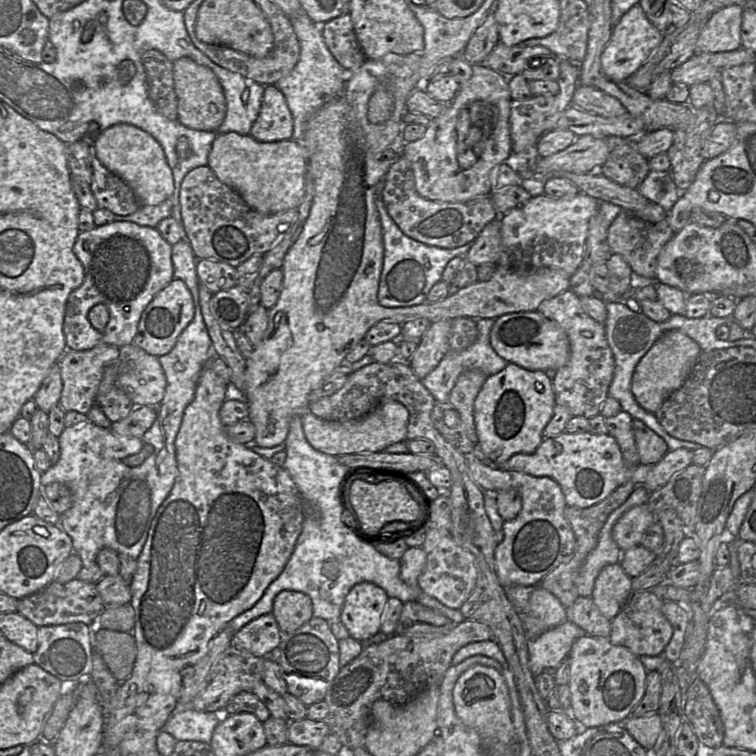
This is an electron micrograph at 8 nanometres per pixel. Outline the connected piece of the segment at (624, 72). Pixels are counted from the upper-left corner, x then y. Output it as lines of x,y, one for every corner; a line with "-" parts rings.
632,6
612,28
601,55
601,74
612,80
625,81
652,56
662,39
663,33
649,21
641,6

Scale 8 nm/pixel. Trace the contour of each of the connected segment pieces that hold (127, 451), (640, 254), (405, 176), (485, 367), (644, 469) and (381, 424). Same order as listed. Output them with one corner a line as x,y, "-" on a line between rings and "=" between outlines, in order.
194,267
193,276
188,275
187,278
187,284
194,296
194,317
178,336
170,352
158,357
167,385
164,397
156,407
157,416
153,425
142,436
137,437
117,435
111,429
99,427
89,420
80,426
65,427
58,437
60,447
58,461
41,474
42,487
52,482
60,482
65,484
72,493
72,505
60,515
59,525
71,538
73,553
79,555
83,566
96,563
99,551
106,547
136,560
145,544
159,506
173,488
177,476
175,439
184,410
194,398
203,367
216,357
212,354
211,338
202,316
199,303
200,282
198,276
195,276
195,271
196,267
=
622,211
608,228
607,243
613,253
624,257
636,276
656,279
658,256
675,234
676,232
666,219
651,223
640,219
633,213
=
400,149
400,155
399,155
398,159
394,163
391,164
389,170
387,171
387,174
385,175
385,178
383,180
383,189
382,189
382,193
381,193
381,199
385,205
385,208
387,210
389,216
393,219
393,221
397,224
397,226
400,228
400,230
405,235
407,235
408,237
410,237
418,242
423,243
423,244
426,244
429,246
436,246
436,247
440,247
440,248
446,248
446,249
457,248
457,247
463,246
468,243
473,243
474,240
479,235
479,233
484,229
484,227
498,216
496,213
496,210
493,206
493,203
492,203
491,194
481,195
479,197
476,197
476,198
471,199
466,202
456,202
456,203
431,201
431,200
421,197
415,188
415,180
414,180
414,174
412,171
411,164
401,154
401,149
=
479,318
475,319
478,328
477,340
468,348
461,351
450,350
440,361
438,366
421,380
424,387
434,397
436,402
446,403
449,401
450,393
455,386
459,376
466,370
478,369
487,376
502,371
508,362
499,356
490,343
490,331
496,319
=
563,432
563,433
559,434
558,436
544,439
534,453
532,453
532,454
515,454
512,457
510,457
507,461
503,462
500,465
495,465
495,466
498,467
499,469
502,469
505,471
514,470
514,471
524,472
526,474
529,474
529,475
532,475
535,477
550,477
550,478
554,479
560,485
560,487
562,489
566,505
570,506
570,507
578,507
578,508
587,508
587,507
590,507
592,505
599,503
600,501
602,501
606,497
608,497
619,486
621,486
622,484
624,484
626,482
631,481
636,485
643,485
652,468
652,465
641,464
641,463
638,463
634,467
628,466
623,459
620,447
613,436
611,436
610,434
594,434
591,432
583,432
583,433
=
382,401
367,415
349,421
329,421
316,417
310,411
302,417
302,426
309,444
325,454
340,456
363,452
381,452
388,446
397,442
405,442
409,412
398,401

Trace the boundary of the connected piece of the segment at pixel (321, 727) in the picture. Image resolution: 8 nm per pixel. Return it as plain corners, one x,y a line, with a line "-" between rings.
304,718
288,723
288,742
296,746
319,748
330,733
330,728
324,720

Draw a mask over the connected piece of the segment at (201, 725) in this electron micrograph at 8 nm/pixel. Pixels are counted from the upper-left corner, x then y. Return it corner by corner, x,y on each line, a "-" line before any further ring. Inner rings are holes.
193,707
177,708
164,724
162,730
177,741
190,740
210,743
213,731
220,719
214,712
202,712

